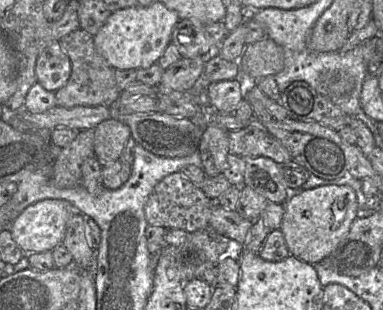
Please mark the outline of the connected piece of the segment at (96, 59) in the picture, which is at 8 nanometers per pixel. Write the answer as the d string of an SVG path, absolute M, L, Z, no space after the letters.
M78 28L60 40L71 61L71 76L67 83L55 92L56 106L111 106L118 100L121 90L114 76L114 69L100 55L91 34Z

